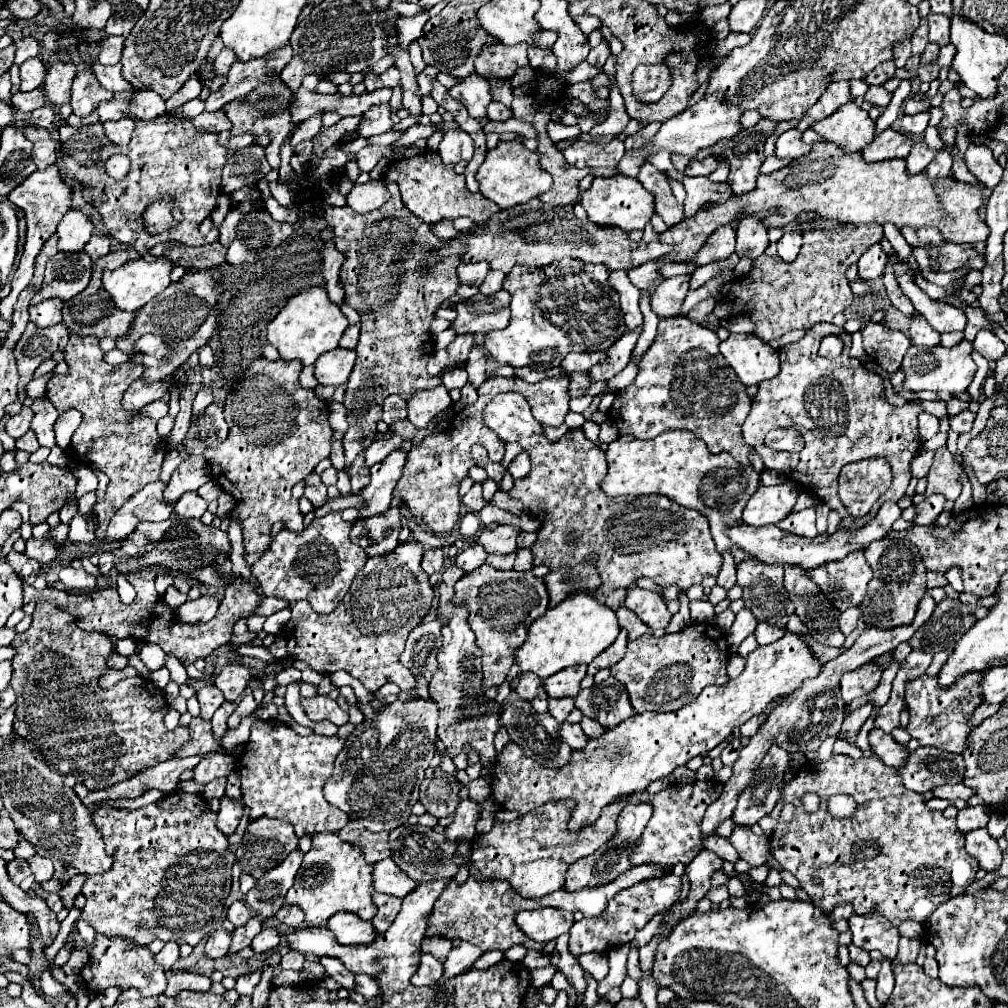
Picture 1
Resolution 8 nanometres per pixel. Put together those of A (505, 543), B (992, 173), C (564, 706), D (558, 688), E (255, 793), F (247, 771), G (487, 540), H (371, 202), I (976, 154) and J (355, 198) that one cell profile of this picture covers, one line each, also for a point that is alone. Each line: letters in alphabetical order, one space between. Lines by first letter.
A G
B I
C
D
E F
H J

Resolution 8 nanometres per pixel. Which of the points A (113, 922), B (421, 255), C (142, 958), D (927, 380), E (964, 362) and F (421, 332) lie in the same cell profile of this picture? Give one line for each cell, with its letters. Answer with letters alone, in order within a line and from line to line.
A
B F
C
D E

